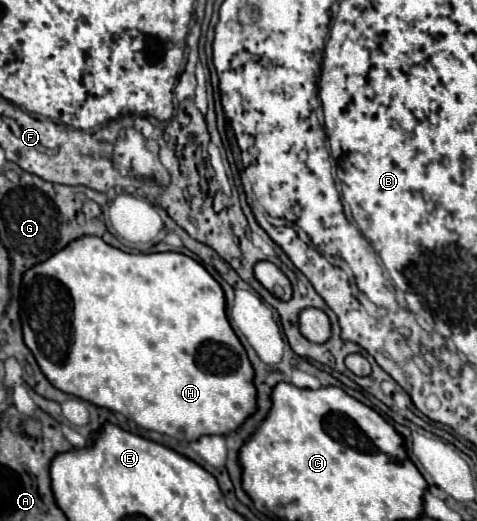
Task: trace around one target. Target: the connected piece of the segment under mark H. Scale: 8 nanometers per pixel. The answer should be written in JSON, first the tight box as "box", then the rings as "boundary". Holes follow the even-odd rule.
{"box":[20,235,254,441],"boundary":[[[84,235],[82,239],[76,239],[76,241],[68,243],[64,249],[50,255],[46,261],[28,269],[22,277],[22,297],[26,301],[26,303],[20,303],[20,321],[22,321],[24,343],[32,351],[36,363],[40,365],[40,369],[48,377],[48,381],[52,381],[52,385],[64,393],[76,395],[98,407],[108,407],[112,411],[118,411],[124,417],[130,417],[138,427],[164,433],[178,441],[194,441],[202,435],[224,435],[228,431],[234,431],[234,427],[238,427],[238,423],[242,423],[242,419],[246,419],[250,415],[250,411],[254,411],[254,387],[250,387],[250,361],[226,317],[224,291],[218,285],[218,281],[198,261],[194,261],[188,255],[182,255],[182,253],[132,255],[132,253],[124,253],[116,247],[110,247],[100,237]],[[64,291],[68,291],[70,301],[72,301],[72,317],[70,317],[72,339],[68,343],[66,353],[64,353]]]}

